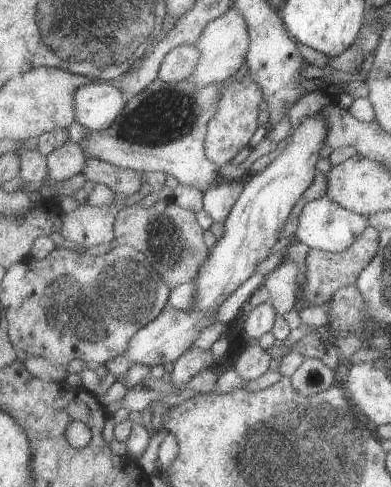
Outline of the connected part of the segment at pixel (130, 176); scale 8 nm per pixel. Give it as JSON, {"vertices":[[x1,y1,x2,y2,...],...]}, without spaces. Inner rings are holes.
{"vertices":[[90,157,83,175,86,180,95,184,107,185,117,196,133,196,144,185,142,174]]}

